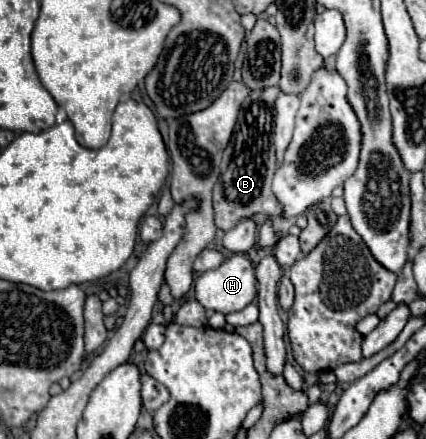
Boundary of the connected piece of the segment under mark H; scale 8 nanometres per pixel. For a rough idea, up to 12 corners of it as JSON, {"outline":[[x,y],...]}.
{"outline":[[230,255],[196,279],[208,311],[234,313],[256,299],[254,263]]}

